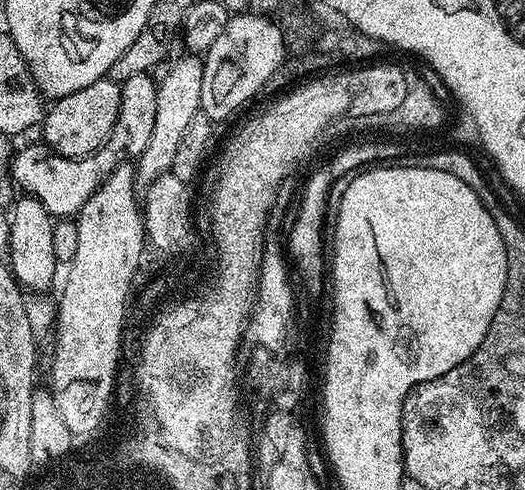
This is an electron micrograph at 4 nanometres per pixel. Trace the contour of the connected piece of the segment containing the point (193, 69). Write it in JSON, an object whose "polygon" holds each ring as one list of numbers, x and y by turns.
{"polygon":[[197,55,181,57,169,69,165,78,160,78,155,99,155,124,151,130,151,143,143,147,140,157,135,161,138,182,148,187,159,175,170,172,175,163,175,150,179,148,179,139,183,139,183,130,191,118,201,112,203,95,204,60]]}

